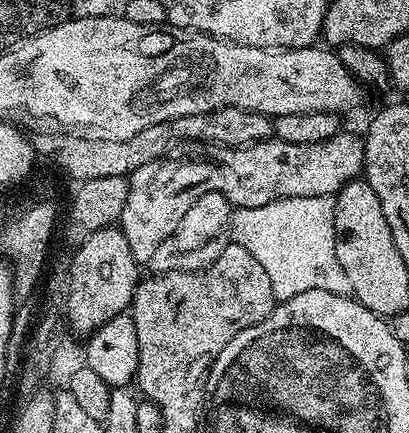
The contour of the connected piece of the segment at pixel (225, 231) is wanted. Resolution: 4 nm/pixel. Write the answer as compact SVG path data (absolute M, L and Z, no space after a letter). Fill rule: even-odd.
M222 193L199 195L199 199L195 199L195 203L191 203L191 207L187 207L187 215L183 215L179 227L175 227L175 231L171 235L167 235L167 239L163 239L163 243L159 243L159 247L155 247L155 255L151 255L151 259L147 263L148 272L160 275L175 271L195 271L196 269L206 269L211 263L215 263L215 259L219 259L219 255L223 255L223 251L231 244L233 211L234 206L230 205L229 200Z

